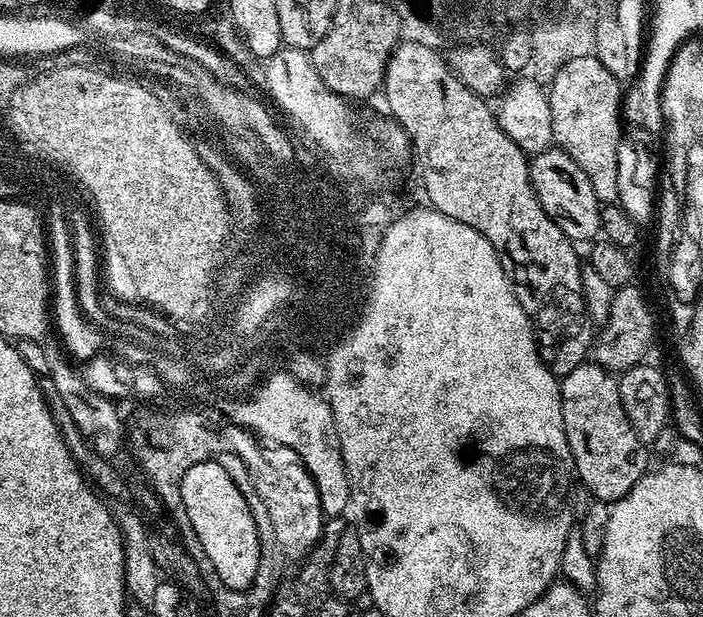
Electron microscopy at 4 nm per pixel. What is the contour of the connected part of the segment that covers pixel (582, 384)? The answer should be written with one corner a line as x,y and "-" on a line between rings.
595,362
580,364
570,374
560,380
560,401
562,402
562,422
566,430
566,442
570,442
570,454
575,475
579,483
586,485
593,497
605,502
620,500
649,471
649,449
634,434
634,426
630,426
630,418
626,418
626,410
620,397
620,382
607,368
601,368

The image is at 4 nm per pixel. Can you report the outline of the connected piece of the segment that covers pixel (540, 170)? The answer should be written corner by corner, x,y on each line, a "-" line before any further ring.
551,146
544,152
533,155
528,165
528,177
542,210
546,210
548,217
572,241
592,242
601,235
600,199
594,194
594,186
590,186
590,178
586,178
582,166
578,166
578,162
570,158
570,154
566,154
558,146

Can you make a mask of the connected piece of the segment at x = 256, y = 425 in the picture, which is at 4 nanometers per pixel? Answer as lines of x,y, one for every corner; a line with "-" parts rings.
276,376
251,403
233,409
248,432
265,436
293,452
295,459
312,476
320,492
320,506
328,518
340,518
348,511
348,471
342,458
334,414
327,399
315,391
304,390
287,376

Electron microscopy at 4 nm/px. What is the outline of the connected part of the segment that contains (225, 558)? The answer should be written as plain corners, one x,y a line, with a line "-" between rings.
212,458
198,462
185,472
180,493
186,518
190,518
190,526
194,526
194,534
198,534
198,542
202,542
206,558
214,562
218,578
222,578
226,586
237,590
249,588
258,574
260,557
253,505
242,498
238,486
230,482
230,474
226,474
226,470
222,470
222,466

